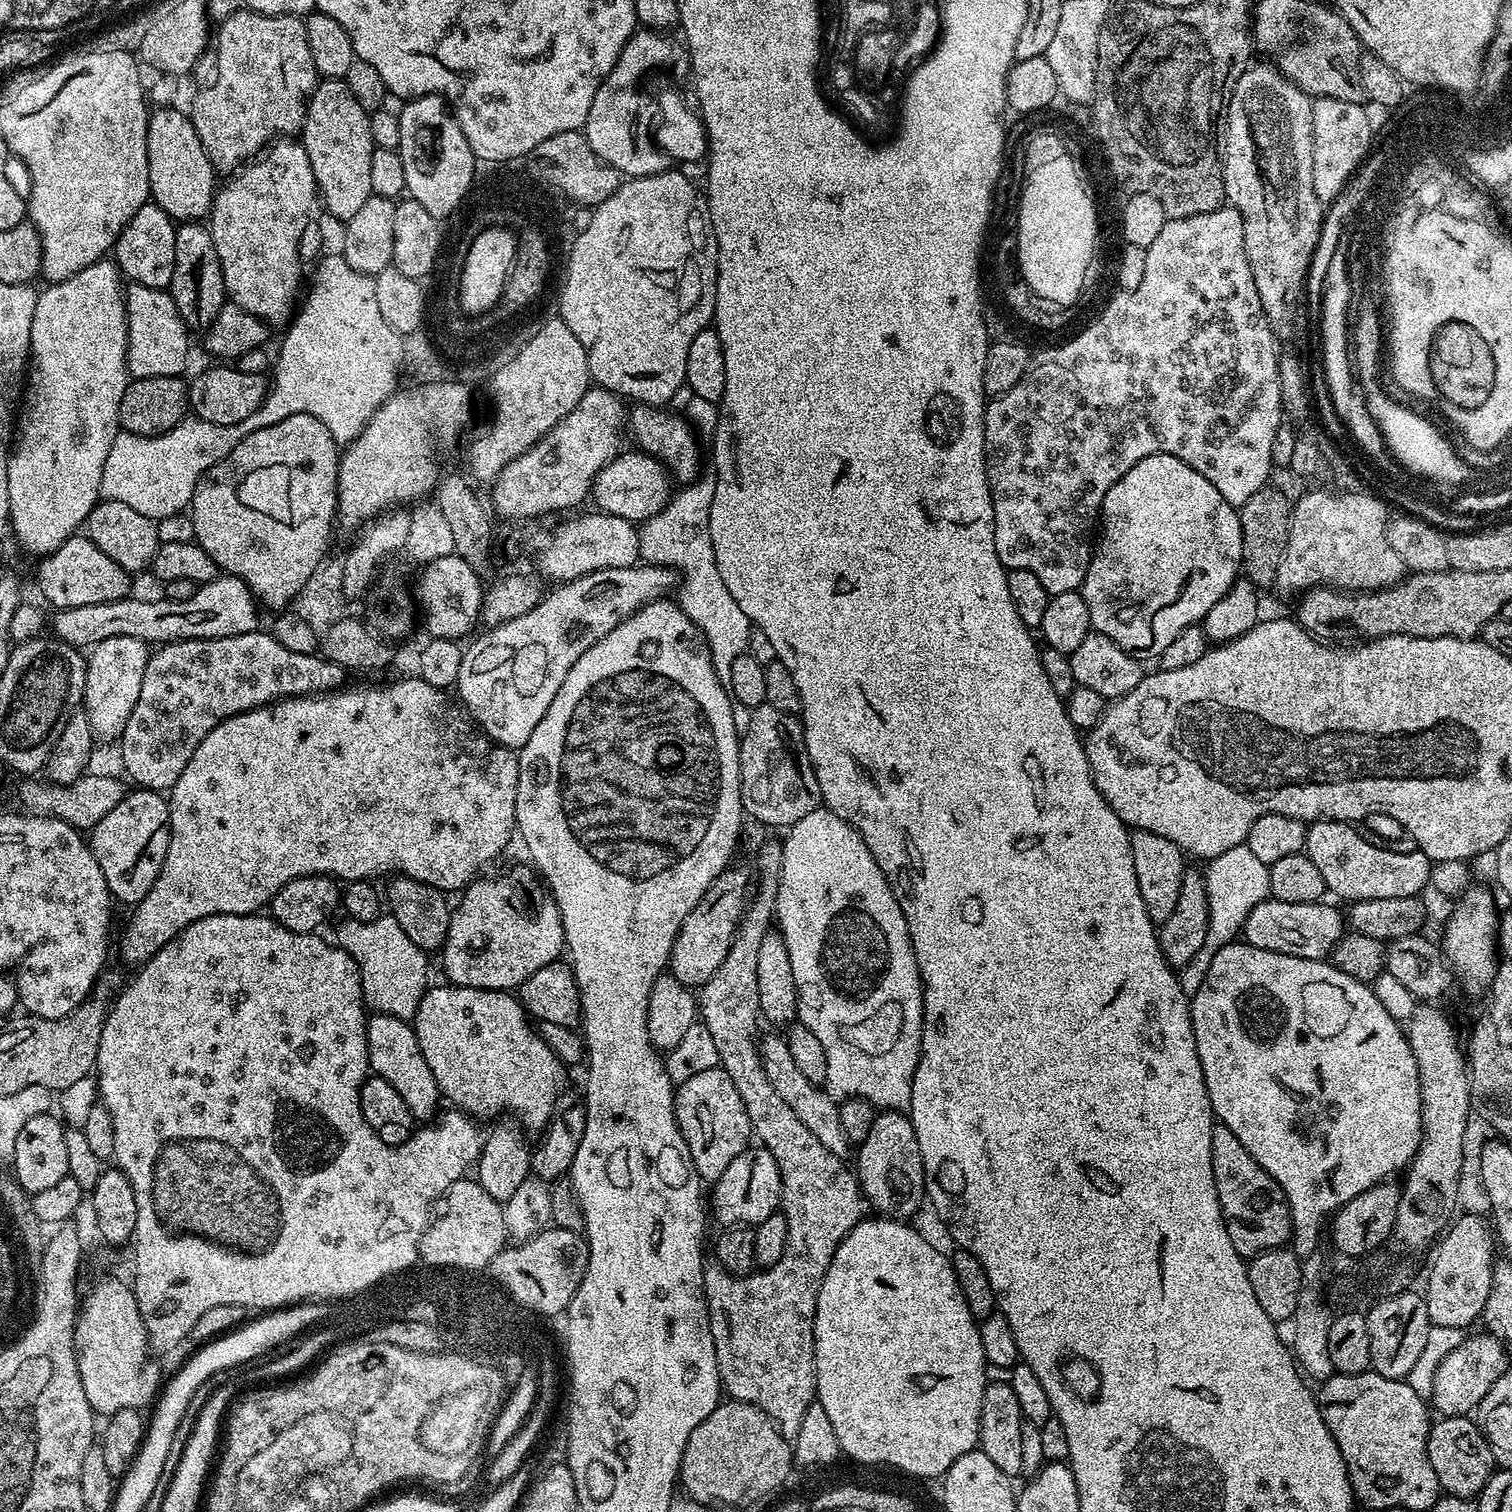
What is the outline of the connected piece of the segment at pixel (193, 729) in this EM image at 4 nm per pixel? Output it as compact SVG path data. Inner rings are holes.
M268 630L213 640L173 640L149 655L138 702L118 737L120 760L133 785L167 793L182 778L194 750L224 720L290 696L315 696L339 689L346 669L320 654L294 654Z

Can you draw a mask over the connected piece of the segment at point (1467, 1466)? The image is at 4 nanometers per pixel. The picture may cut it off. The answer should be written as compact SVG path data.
M1471 1415L1446 1416L1437 1421L1428 1429L1428 1457L1441 1489L1449 1496L1479 1497L1494 1471L1492 1450L1479 1423Z

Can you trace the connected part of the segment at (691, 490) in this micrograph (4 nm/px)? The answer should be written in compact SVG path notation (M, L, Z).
M701 475L691 484L681 487L658 514L643 521L638 528L640 560L657 565L673 564L684 575L678 603L680 609L698 626L706 638L712 665L718 670L734 666L734 658L748 652L748 639L754 627L742 614L742 606L734 602L714 558L714 542L710 542L710 502L714 502L716 477Z

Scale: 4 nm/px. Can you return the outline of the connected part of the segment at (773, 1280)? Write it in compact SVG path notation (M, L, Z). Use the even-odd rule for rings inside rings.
M780 842L761 846L760 853L756 856L760 880L758 876L758 883L751 893L748 907L744 910L744 917L736 925L734 942L726 953L726 959L699 989L698 1016L706 1030L710 1030L710 1035L714 1037L720 1067L726 1074L730 1074L730 1082L734 1082L738 1094L742 1094L742 1102L752 1123L755 1139L768 1148L770 1154L774 1154L774 1162L778 1162L778 1170L784 1183L782 1211L788 1219L786 1250L771 1268L756 1270L751 1274L736 1275L716 1266L705 1267L703 1289L704 1301L708 1303L710 1330L714 1334L723 1391L731 1399L760 1407L777 1425L781 1435L794 1438L800 1432L806 1410L816 1400L814 1314L818 1290L842 1238L846 1238L846 1234L850 1234L850 1230L854 1230L854 1226L862 1219L862 1193L853 1169L849 1165L847 1168L841 1157L830 1154L830 1150L826 1150L826 1146L822 1146L822 1142L818 1142L818 1138L814 1138L814 1134L810 1134L810 1130L802 1126L798 1114L794 1114L794 1110L790 1110L790 1106L782 1102L778 1090L774 1090L774 1086L770 1086L770 1078L766 1078L766 1070L760 1057L758 1035L756 1036L756 1020L761 1019L758 1002L758 950L762 938L766 938L766 934L773 927L774 913L778 908L783 849L783 843Z

